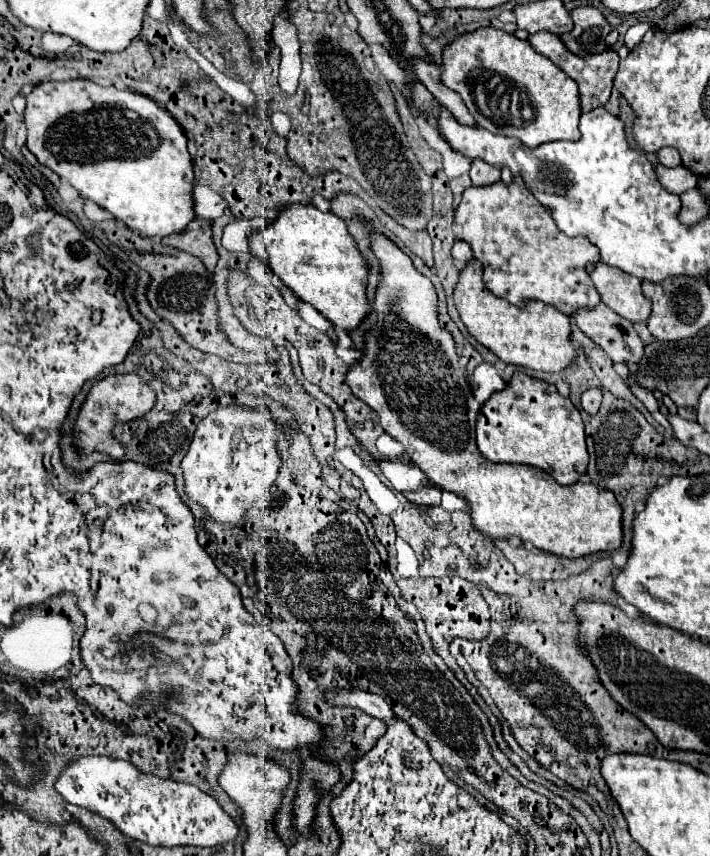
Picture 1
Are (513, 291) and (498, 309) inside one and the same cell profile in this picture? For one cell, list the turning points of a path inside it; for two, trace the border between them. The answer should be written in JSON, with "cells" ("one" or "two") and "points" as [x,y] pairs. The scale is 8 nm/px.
{"cells":"two","points":[[485,282],[486,287],[495,296],[508,300],[511,304],[524,306],[530,301],[539,302]]}

